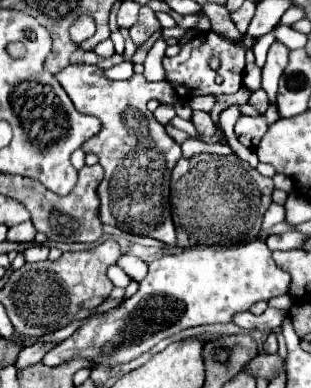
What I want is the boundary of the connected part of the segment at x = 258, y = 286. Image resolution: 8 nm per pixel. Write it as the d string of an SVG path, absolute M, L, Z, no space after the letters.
M263 240L229 246L229 248L225 248L225 246L185 248L185 252L181 252L181 254L167 254L167 256L153 260L149 264L147 276L139 282L139 290L135 296L131 296L119 308L115 308L103 316L95 316L95 318L87 320L87 324L81 330L77 330L71 338L57 344L51 352L47 352L43 356L43 364L53 368L53 366L69 362L77 356L91 358L97 366L101 366L101 364L115 366L121 362L129 362L129 360L137 358L139 354L143 354L145 350L153 348L161 338L169 338L171 334L177 334L181 330L187 330L187 328L193 328L199 324L229 324L235 314L247 312L251 308L251 304L255 304L259 300L269 302L271 298L285 294L289 290L289 284L291 284L291 276L273 262L271 250L267 248L267 244Z

